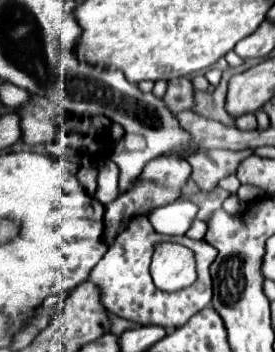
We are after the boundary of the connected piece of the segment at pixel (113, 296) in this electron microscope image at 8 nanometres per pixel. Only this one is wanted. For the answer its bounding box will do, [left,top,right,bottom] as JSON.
[89,216,217,330]

